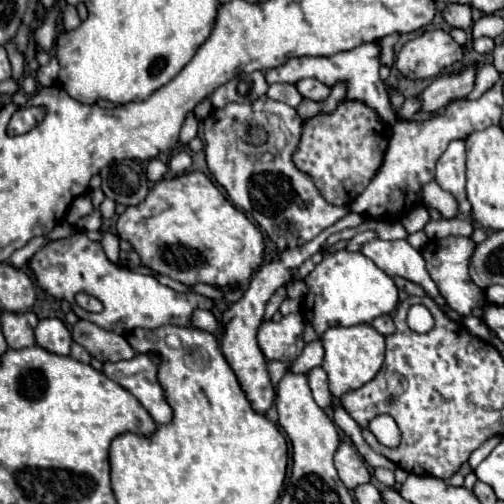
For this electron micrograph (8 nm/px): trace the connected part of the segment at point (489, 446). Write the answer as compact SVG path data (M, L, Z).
M492 436L492 438L490 438L490 440L486 440L478 450L474 450L474 452L472 452L472 456L470 456L470 460L468 460L468 462L470 462L470 466L472 466L472 468L476 468L476 466L478 466L478 464L480 464L480 462L482 462L482 460L484 460L492 450L494 450L494 446L496 446L500 440L502 440L502 436Z

